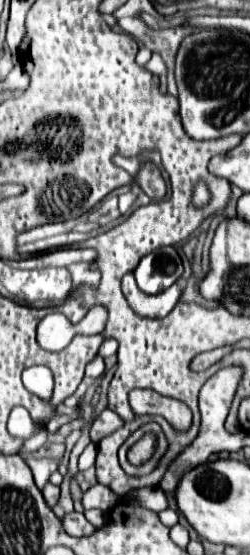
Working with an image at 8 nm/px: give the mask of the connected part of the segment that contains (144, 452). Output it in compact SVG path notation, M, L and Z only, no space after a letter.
M152 433L146 434L135 446L132 446L127 454L128 460L134 466L140 466L143 460L152 458L156 449L156 436Z

